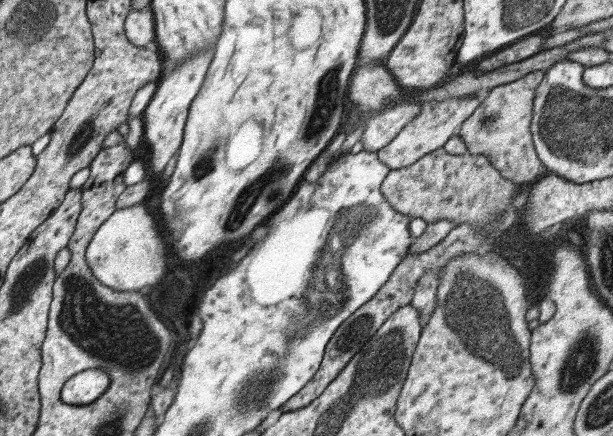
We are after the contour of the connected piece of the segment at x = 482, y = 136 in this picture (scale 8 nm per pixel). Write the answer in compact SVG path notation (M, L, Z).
M541 69L527 73L509 84L500 84L487 90L482 94L481 104L459 128L458 135L465 142L468 153L484 155L503 178L519 186L533 184L537 178L548 173L536 154L530 129L535 90L543 80L543 76L545 70Z

